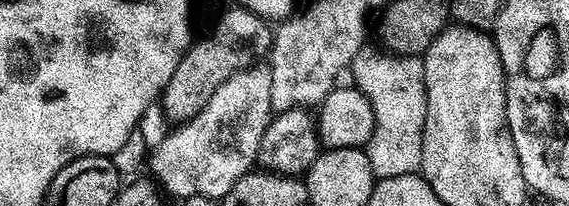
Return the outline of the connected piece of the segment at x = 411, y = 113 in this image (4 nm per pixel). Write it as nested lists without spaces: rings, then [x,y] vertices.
[[[383,56],[372,59],[359,57],[352,64],[353,86],[370,98],[377,123],[364,150],[379,180],[398,179],[401,175],[417,176],[422,169],[422,134],[426,120],[424,65],[418,57]]]

